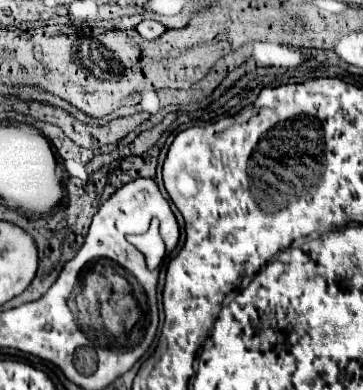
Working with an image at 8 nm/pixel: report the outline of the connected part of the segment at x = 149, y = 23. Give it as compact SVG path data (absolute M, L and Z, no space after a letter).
M144 19L142 23L138 23L138 25L136 25L136 31L138 31L144 39L156 39L156 37L160 37L166 29L164 29L158 21Z

